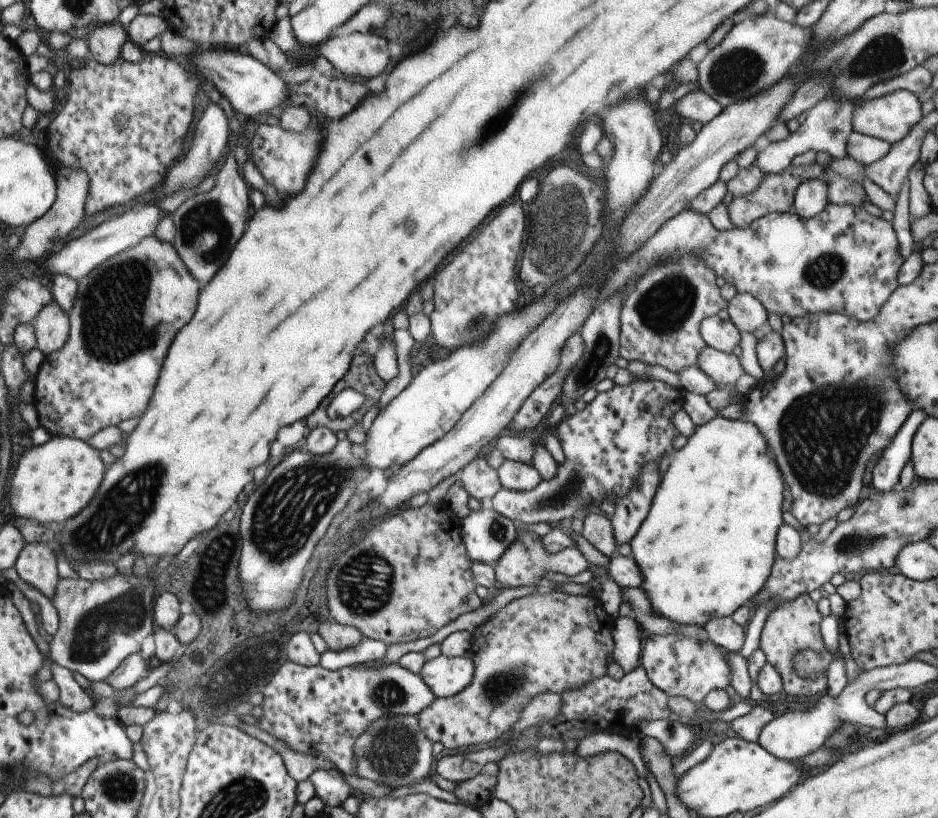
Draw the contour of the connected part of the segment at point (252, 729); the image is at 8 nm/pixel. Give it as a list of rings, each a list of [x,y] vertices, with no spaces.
[[[245,724],[243,726],[235,726],[235,728],[250,737],[258,739],[271,747],[276,753],[279,753],[285,771],[287,771],[296,784],[307,779],[311,772],[316,769],[334,768],[334,764],[331,764],[327,758],[303,756],[303,754],[297,754],[297,752],[289,750],[285,746],[285,742],[275,740],[273,736],[256,726]]]

